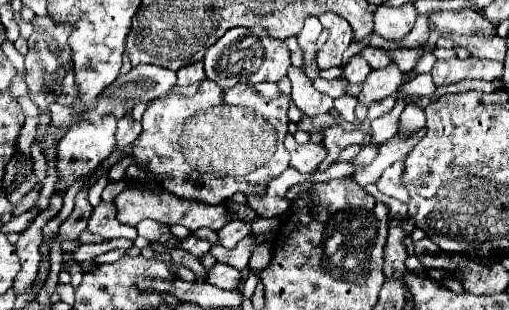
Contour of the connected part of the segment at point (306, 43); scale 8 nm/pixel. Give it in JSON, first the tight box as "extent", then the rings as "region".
{"extent":[297,17,323,67],"region":[[[307,17],[307,19],[305,19],[305,27],[303,27],[301,33],[297,35],[299,45],[301,45],[303,51],[305,51],[305,67],[307,67],[307,65],[313,61],[313,57],[315,57],[315,51],[317,51],[315,41],[317,41],[317,37],[319,37],[321,31],[323,31],[323,27],[321,27],[319,19],[317,19],[317,17]]]}

